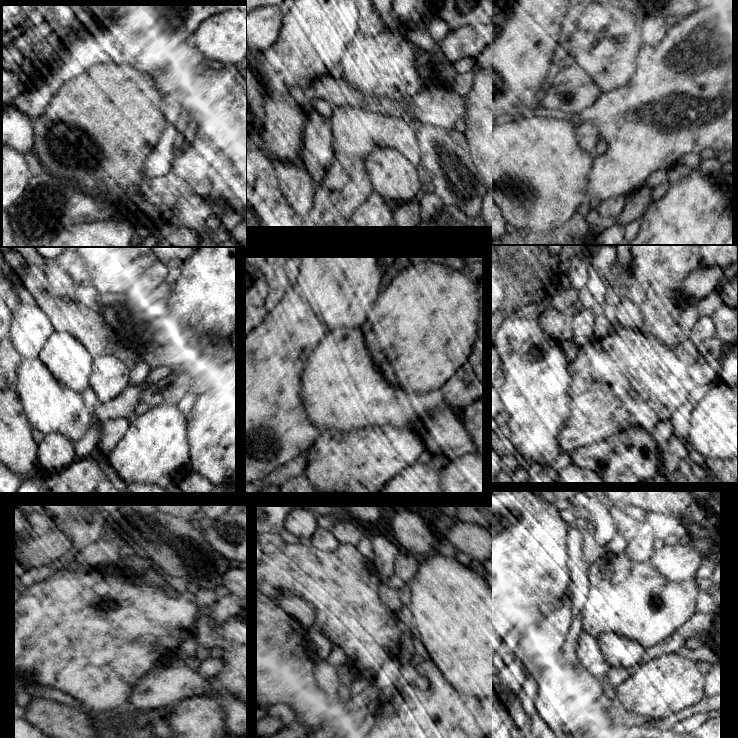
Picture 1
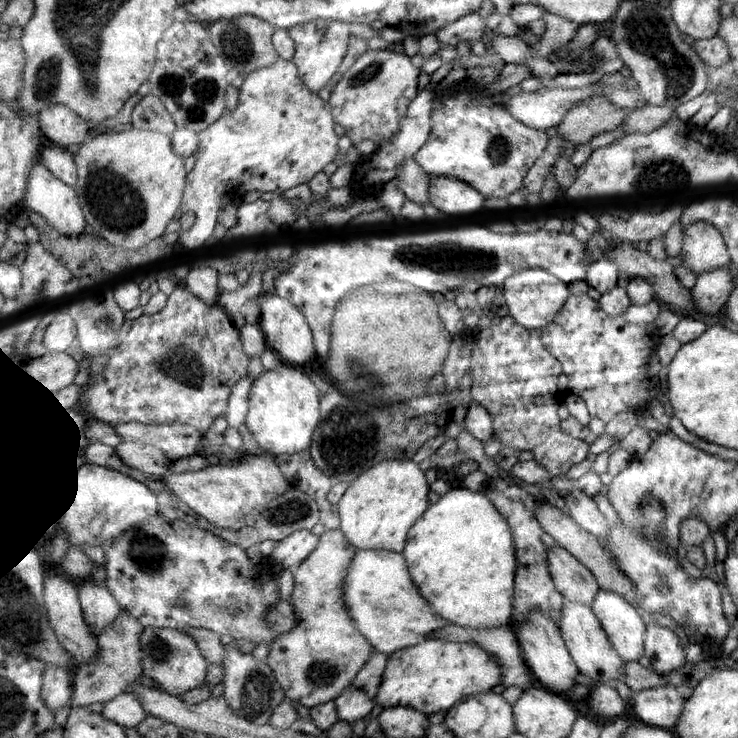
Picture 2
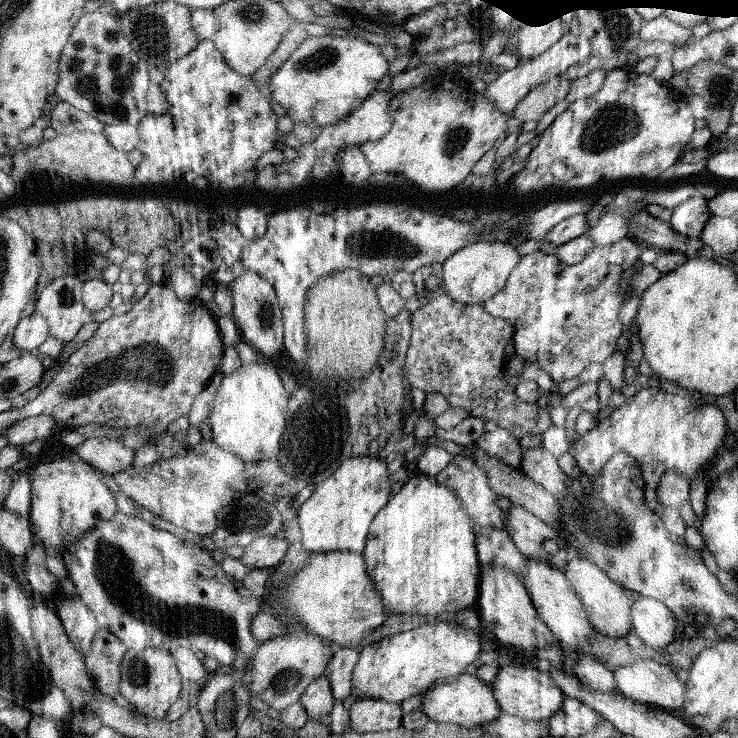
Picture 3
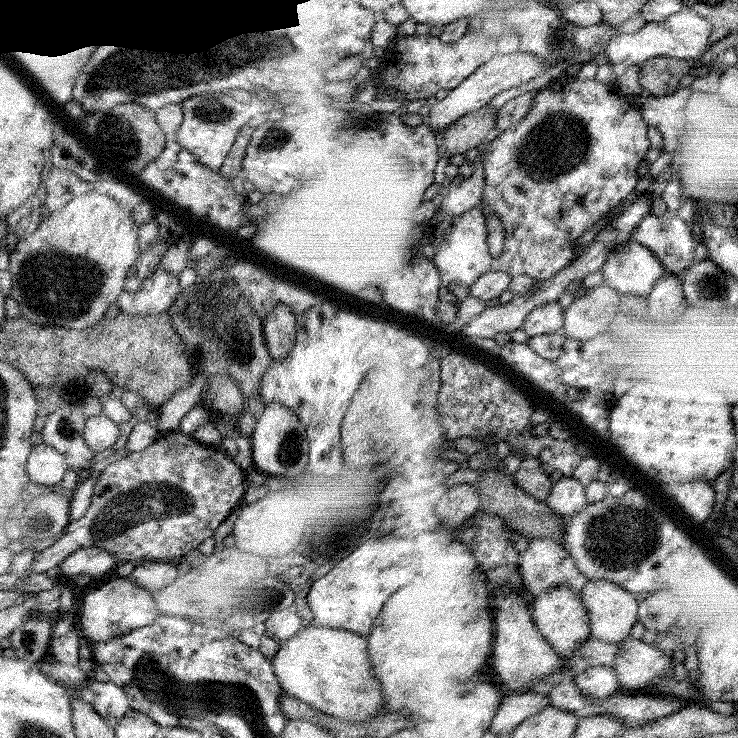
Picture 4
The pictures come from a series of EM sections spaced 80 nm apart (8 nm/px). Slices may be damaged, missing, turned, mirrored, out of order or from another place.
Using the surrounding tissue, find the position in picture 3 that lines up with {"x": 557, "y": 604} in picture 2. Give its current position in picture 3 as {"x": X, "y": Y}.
{"x": 527, "y": 574}

